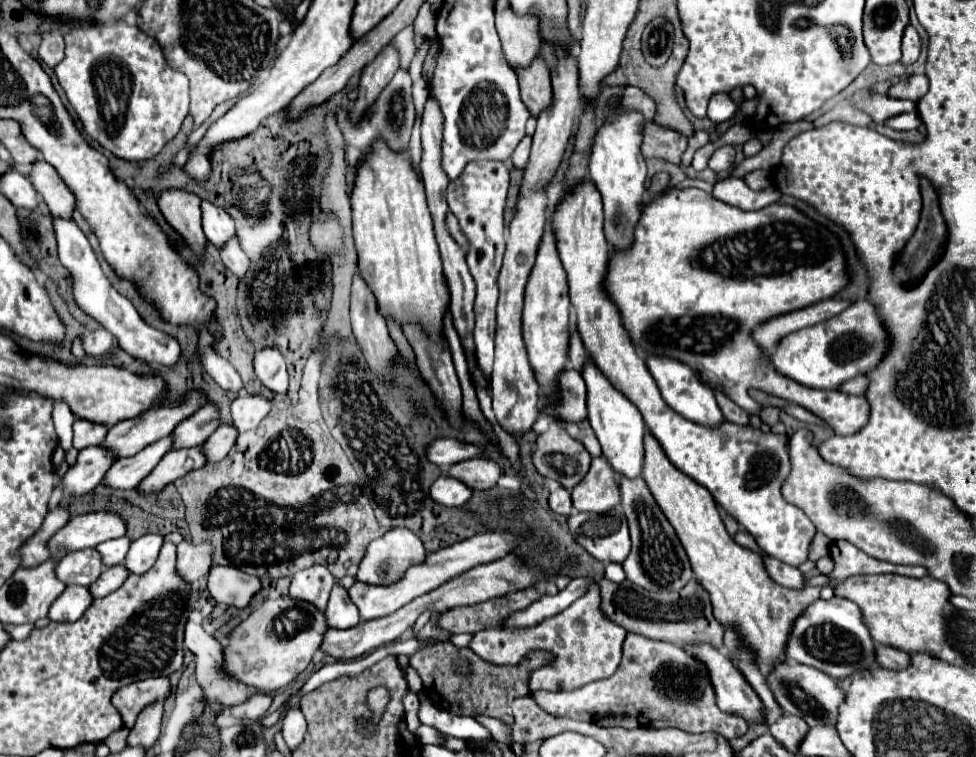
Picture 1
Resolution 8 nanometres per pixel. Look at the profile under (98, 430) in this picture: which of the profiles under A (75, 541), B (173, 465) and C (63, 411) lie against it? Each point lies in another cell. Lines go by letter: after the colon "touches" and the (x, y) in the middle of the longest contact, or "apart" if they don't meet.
A: apart
B: apart
C: touches (72, 431)

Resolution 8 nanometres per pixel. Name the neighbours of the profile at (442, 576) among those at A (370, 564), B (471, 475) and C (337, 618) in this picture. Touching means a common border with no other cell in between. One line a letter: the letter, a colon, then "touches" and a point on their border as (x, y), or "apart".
A: touches (395, 580)
B: apart
C: touches (354, 604)

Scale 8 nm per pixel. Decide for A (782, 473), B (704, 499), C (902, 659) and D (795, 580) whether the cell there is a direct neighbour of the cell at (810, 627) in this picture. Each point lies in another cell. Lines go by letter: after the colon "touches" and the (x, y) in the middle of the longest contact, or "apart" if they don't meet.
A: apart
B: touches (792, 623)
C: touches (874, 654)
D: apart

